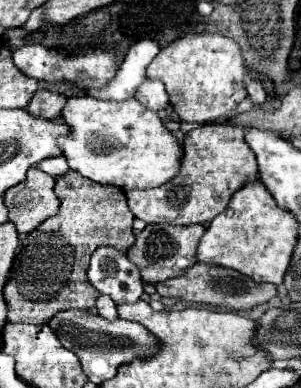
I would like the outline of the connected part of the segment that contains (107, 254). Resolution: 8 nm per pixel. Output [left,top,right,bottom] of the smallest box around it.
[88,247,144,303]

